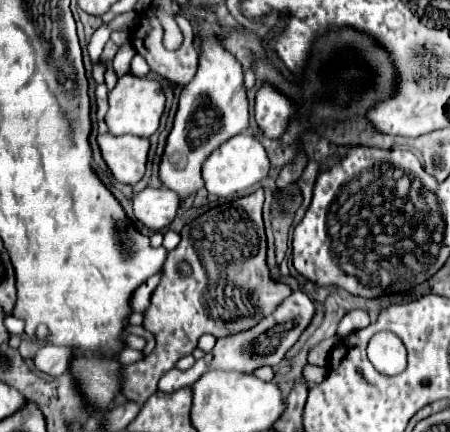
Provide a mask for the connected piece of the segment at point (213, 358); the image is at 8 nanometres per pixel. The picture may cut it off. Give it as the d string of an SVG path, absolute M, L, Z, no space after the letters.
M293 291L277 307L277 311L271 313L271 315L267 315L265 319L261 319L261 323L257 323L257 327L245 329L245 331L241 331L237 335L229 335L229 337L217 339L217 343L211 349L211 353L205 353L205 357L199 359L199 361L195 361L195 365L191 369L187 369L187 371L177 371L177 369L167 371L161 377L161 381L159 381L159 391L173 393L173 391L177 391L181 387L189 387L193 381L197 381L209 369L253 373L255 369L265 367L265 365L269 365L269 367L279 365L279 361L283 359L283 355L287 353L287 349L299 339L299 335L309 325L313 313L315 313L315 303L303 291Z

